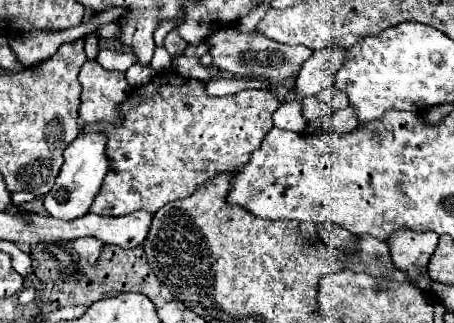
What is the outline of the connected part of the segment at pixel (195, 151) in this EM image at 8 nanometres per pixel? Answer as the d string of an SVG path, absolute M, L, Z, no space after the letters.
M176 72L156 74L146 86L134 88L124 102L124 126L116 128L108 122L96 122L86 126L108 134L106 152L110 158L110 172L102 184L100 194L92 202L90 212L100 216L126 216L136 210L158 212L164 204L186 198L204 180L220 174L224 170L242 168L254 150L260 148L264 134L272 128L272 112L280 106L278 98L270 90L242 90L232 96L206 96L204 82L194 78L184 78Z

